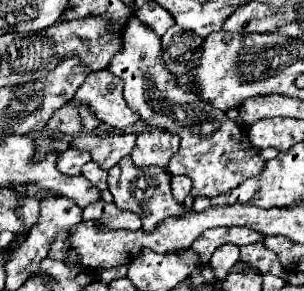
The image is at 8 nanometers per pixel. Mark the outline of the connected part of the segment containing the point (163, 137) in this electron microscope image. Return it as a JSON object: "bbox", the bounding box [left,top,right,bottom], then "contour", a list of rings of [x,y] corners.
{"bbox":[130,131,180,169],"contour":[[[168,131],[140,133],[130,157],[138,167],[158,165],[158,167],[166,169],[170,157],[178,151],[178,147],[180,147],[180,137],[172,135]]]}

